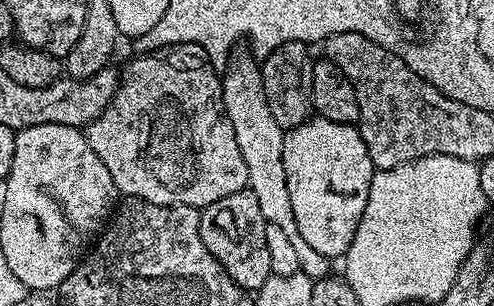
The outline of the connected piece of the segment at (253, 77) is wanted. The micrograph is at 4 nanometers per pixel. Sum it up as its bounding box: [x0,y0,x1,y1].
[222,57,329,280]

